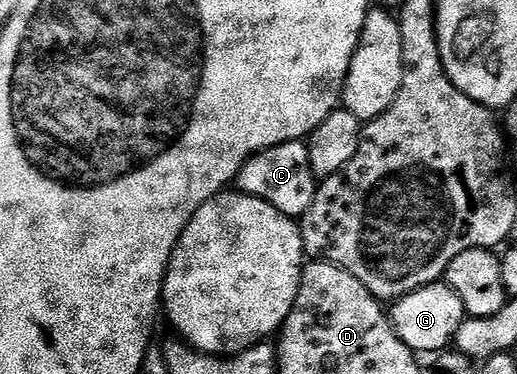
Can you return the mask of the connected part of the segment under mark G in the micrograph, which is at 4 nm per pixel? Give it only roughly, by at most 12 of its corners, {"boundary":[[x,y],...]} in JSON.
{"boundary":[[444,281],[396,299],[388,316],[399,340],[433,356],[467,317]]}

